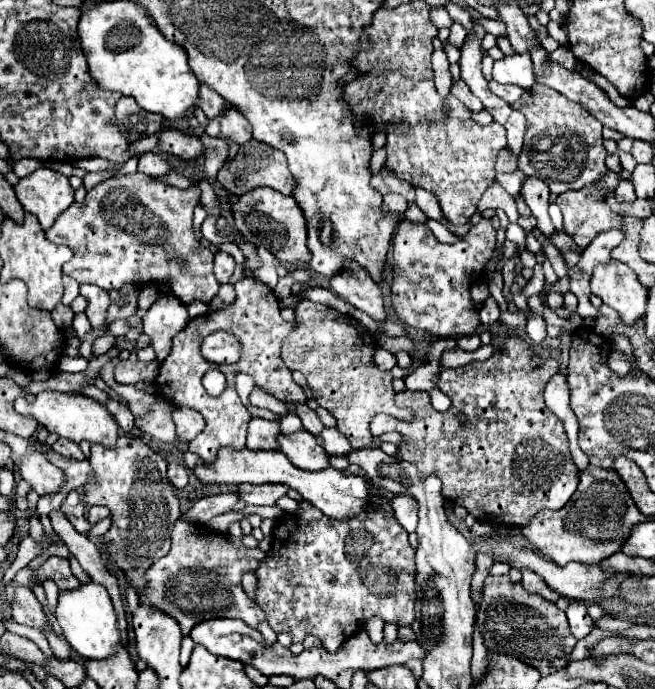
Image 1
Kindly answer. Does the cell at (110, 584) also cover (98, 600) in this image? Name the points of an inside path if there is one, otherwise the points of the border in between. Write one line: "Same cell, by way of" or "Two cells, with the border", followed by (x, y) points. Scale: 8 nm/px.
Two cells, with the border (92, 582), (102, 585), (108, 591), (109, 597), (113, 602), (115, 613), (118, 617), (118, 626), (120, 634), (122, 635), (122, 644)

